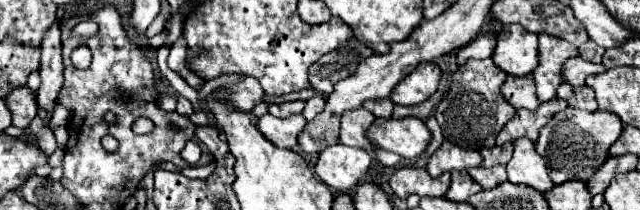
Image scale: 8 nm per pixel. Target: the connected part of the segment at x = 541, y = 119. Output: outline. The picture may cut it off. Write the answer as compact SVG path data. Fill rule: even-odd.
M553 98L549 102L539 104L537 110L517 110L517 114L505 124L505 128L497 134L497 144L505 144L505 142L513 142L521 136L529 138L529 140L537 140L539 130L561 110L565 110L567 104L561 98Z

